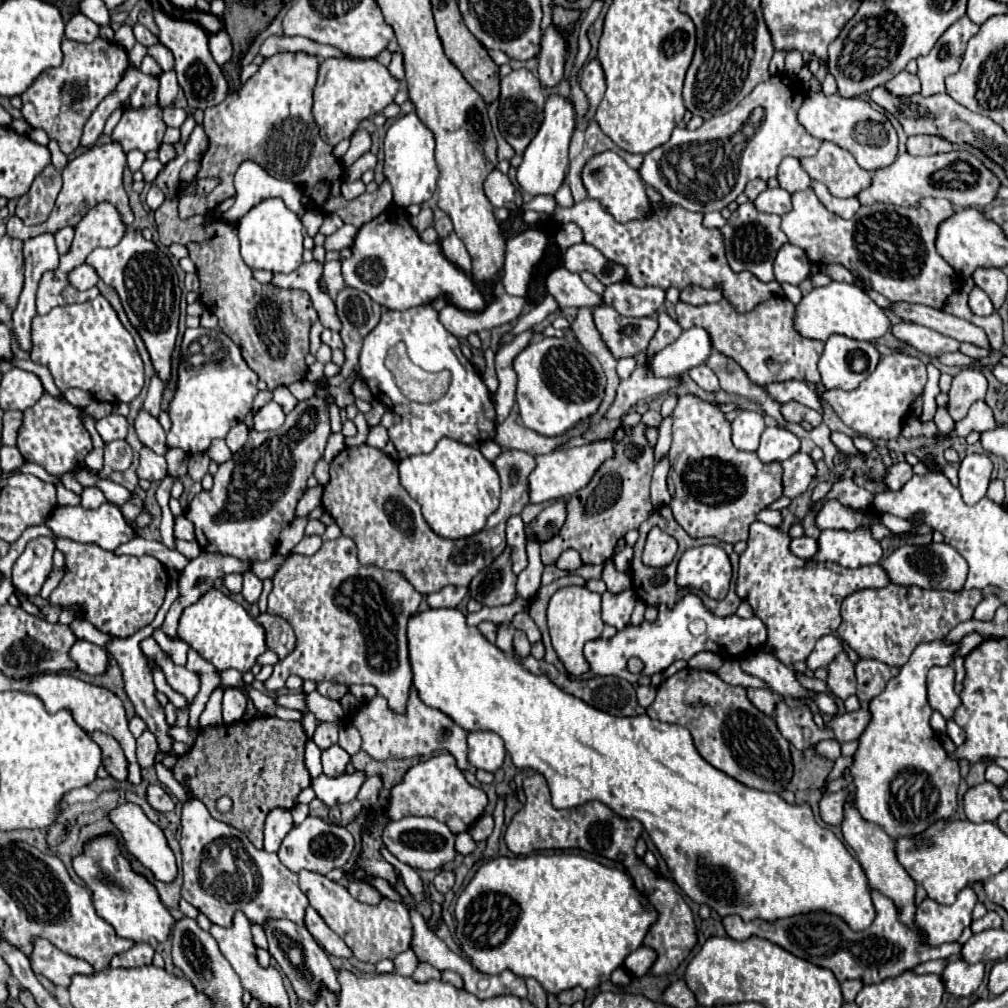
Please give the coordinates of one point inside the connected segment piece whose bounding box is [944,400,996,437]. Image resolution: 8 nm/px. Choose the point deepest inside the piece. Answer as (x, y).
(979, 418)

